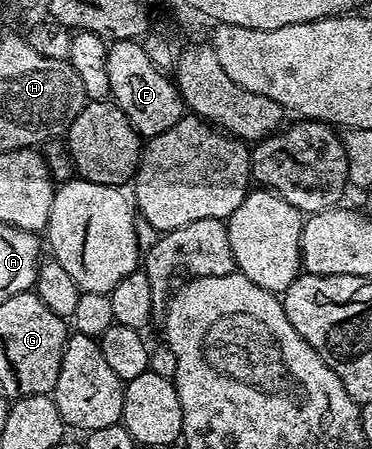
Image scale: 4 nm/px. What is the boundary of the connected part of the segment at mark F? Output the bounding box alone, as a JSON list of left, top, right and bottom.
[108,39,184,139]

